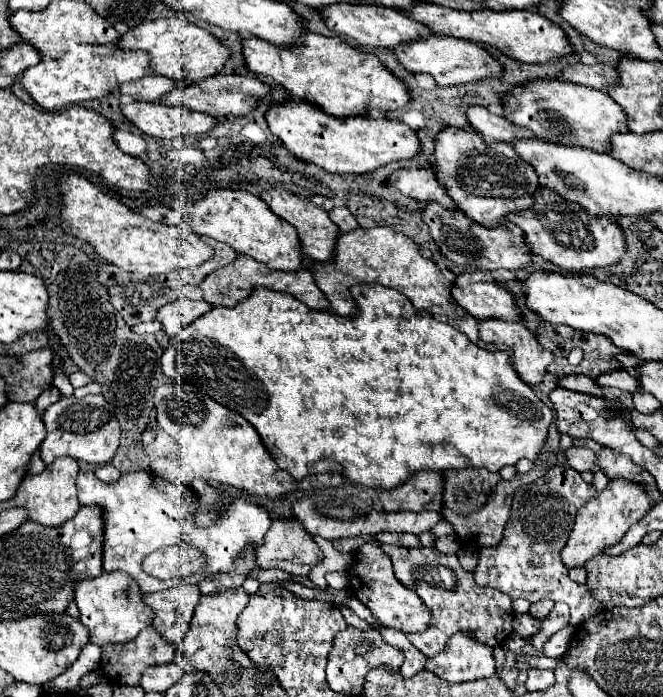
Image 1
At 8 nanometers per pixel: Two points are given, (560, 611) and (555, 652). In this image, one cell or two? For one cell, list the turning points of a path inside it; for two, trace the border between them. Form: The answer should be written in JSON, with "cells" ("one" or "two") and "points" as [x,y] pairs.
{"cells":"two","points":[[541,651],[546,640],[552,634],[568,627],[570,624]]}

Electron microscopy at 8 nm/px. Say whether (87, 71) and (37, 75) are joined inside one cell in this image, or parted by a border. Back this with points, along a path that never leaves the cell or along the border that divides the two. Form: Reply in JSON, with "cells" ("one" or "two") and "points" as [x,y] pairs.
{"cells":"one","points":[[79,76],[67,83]]}

